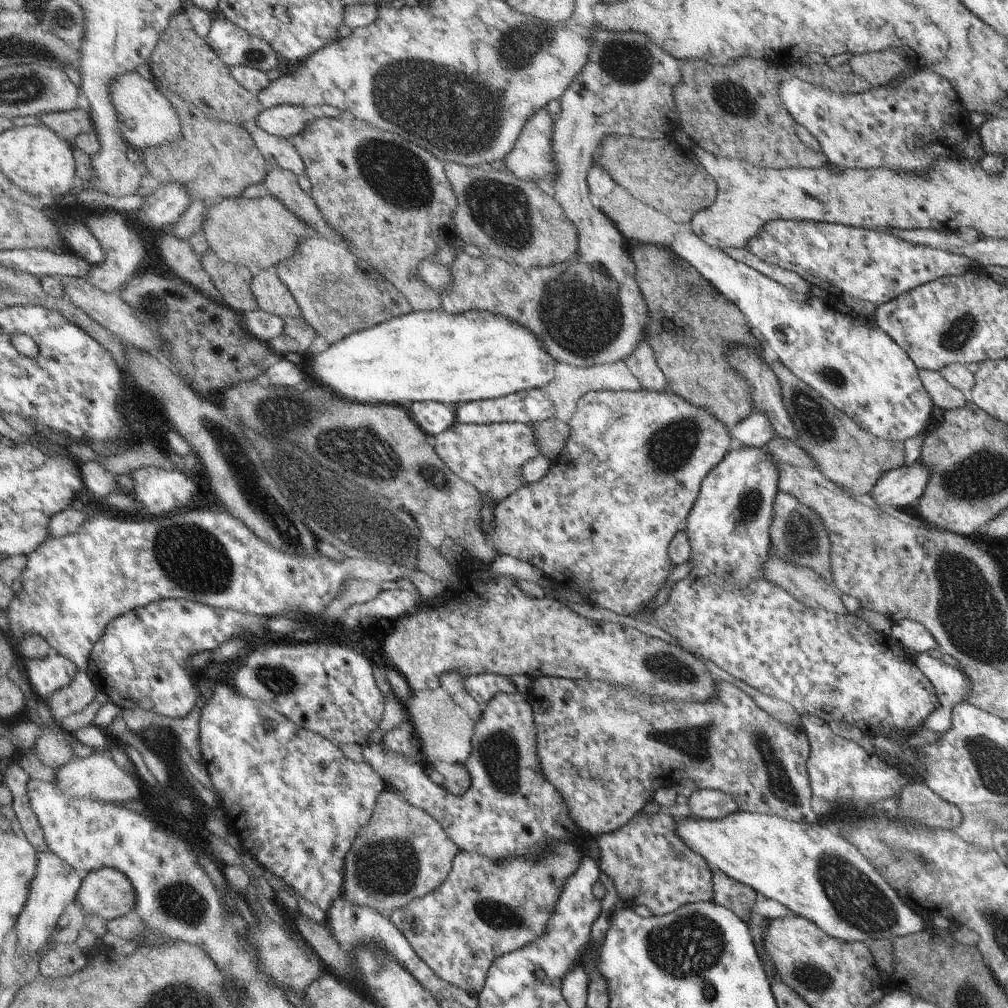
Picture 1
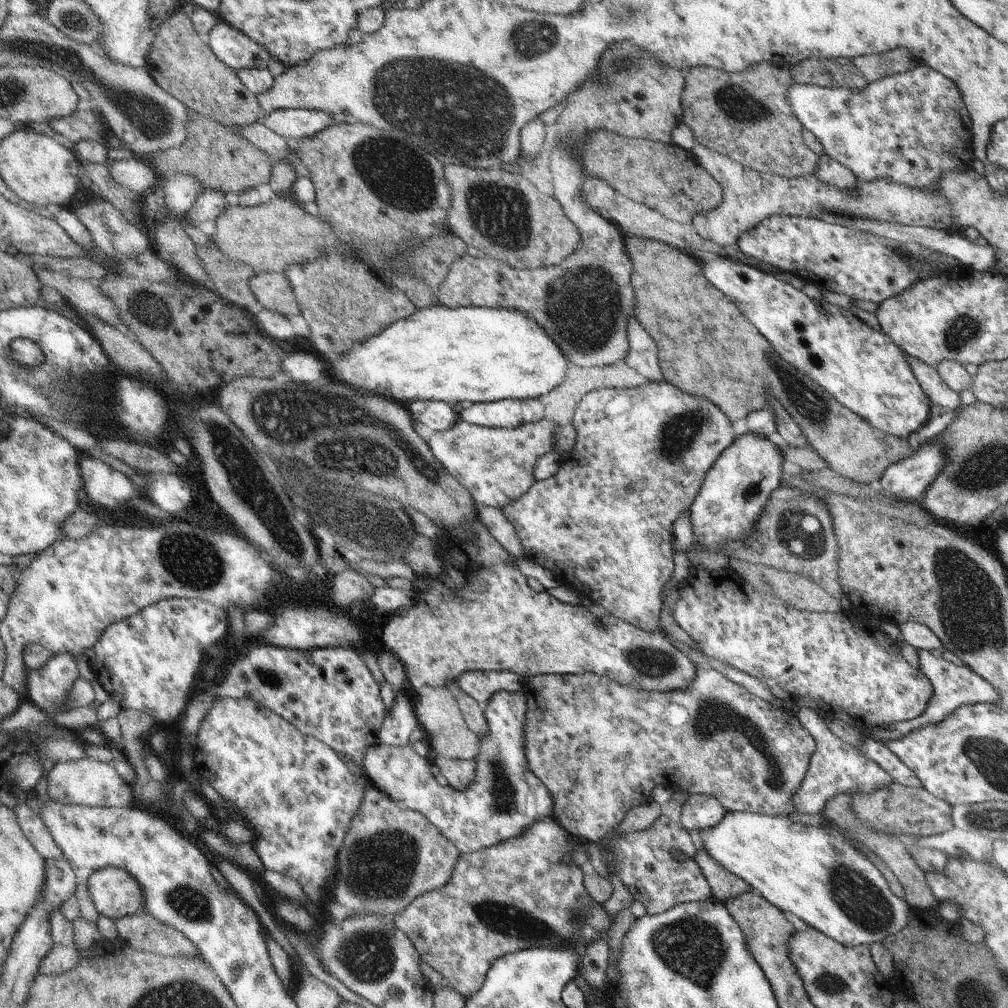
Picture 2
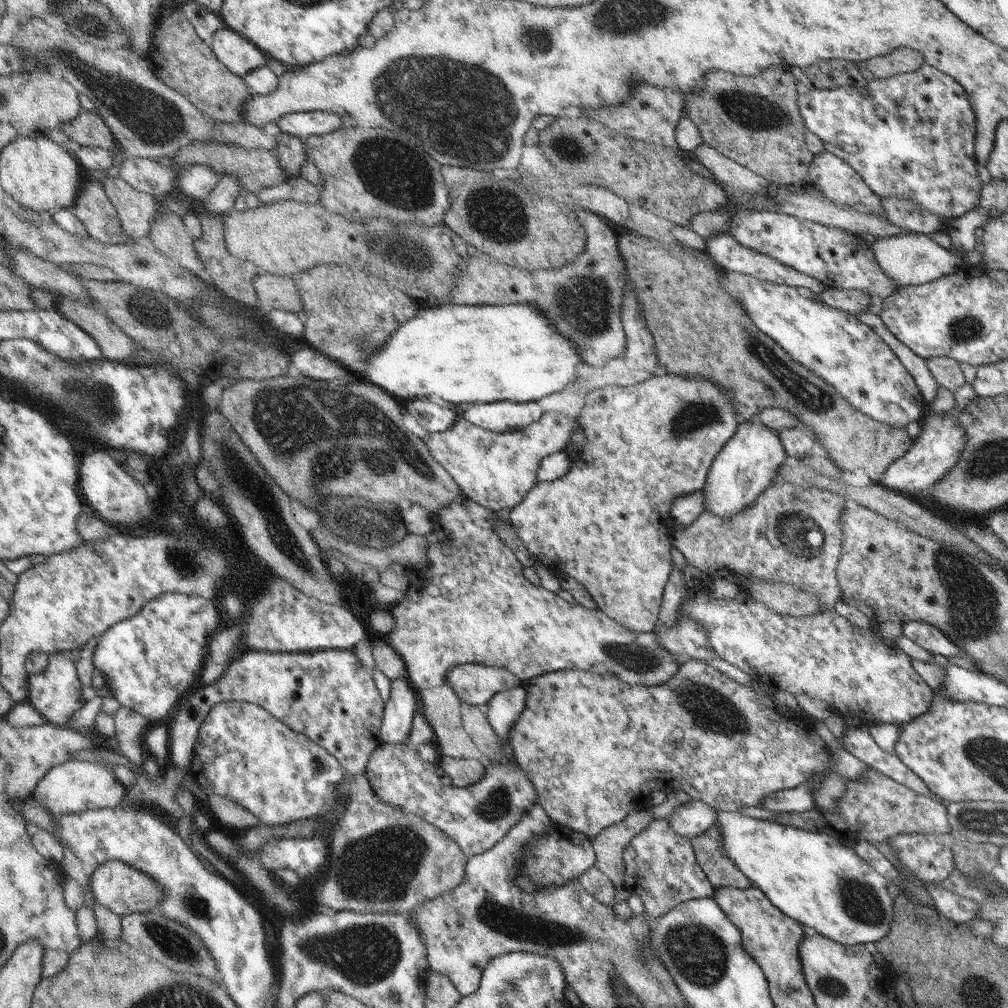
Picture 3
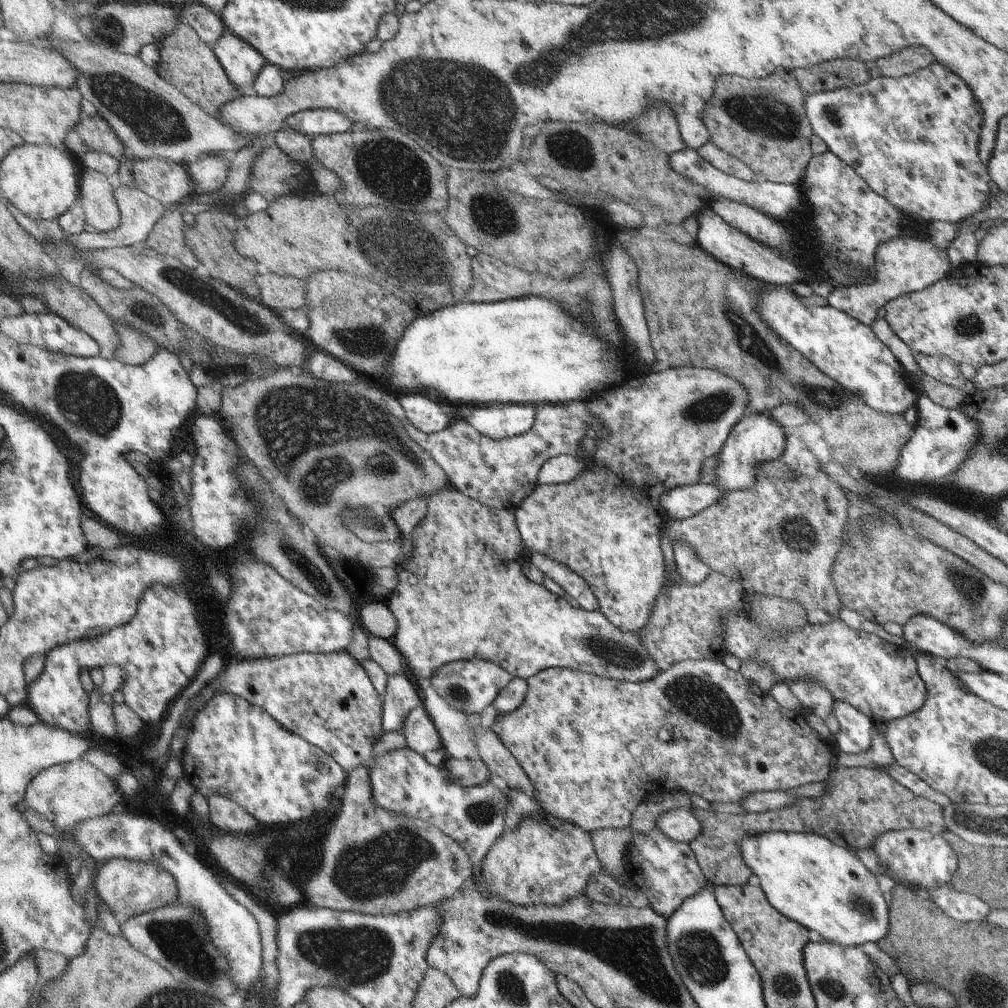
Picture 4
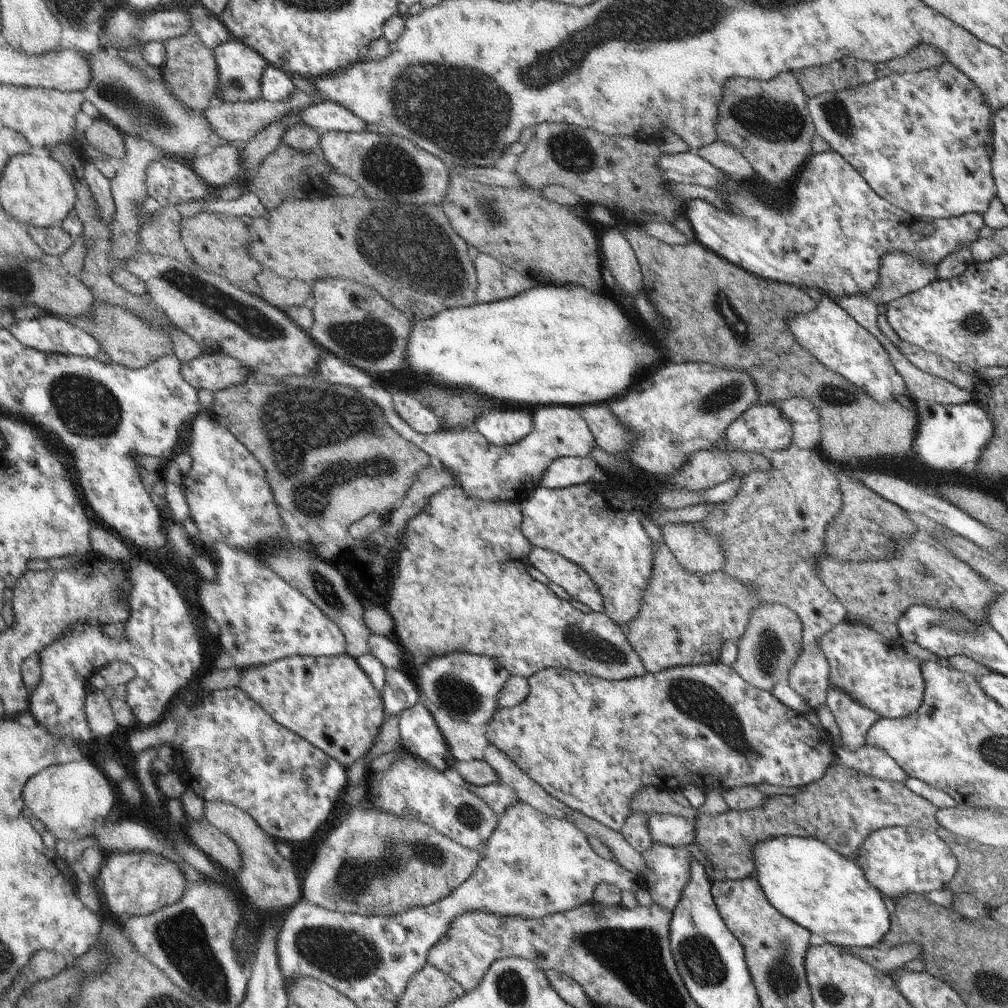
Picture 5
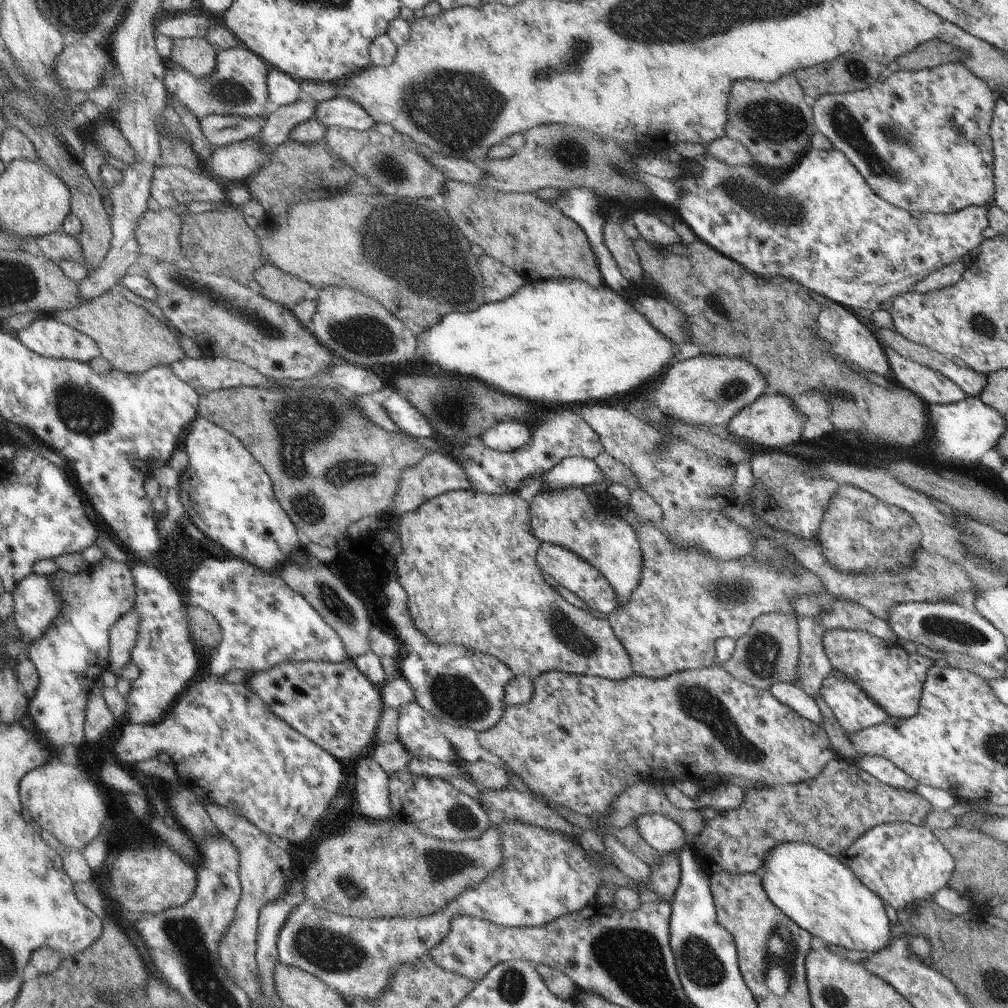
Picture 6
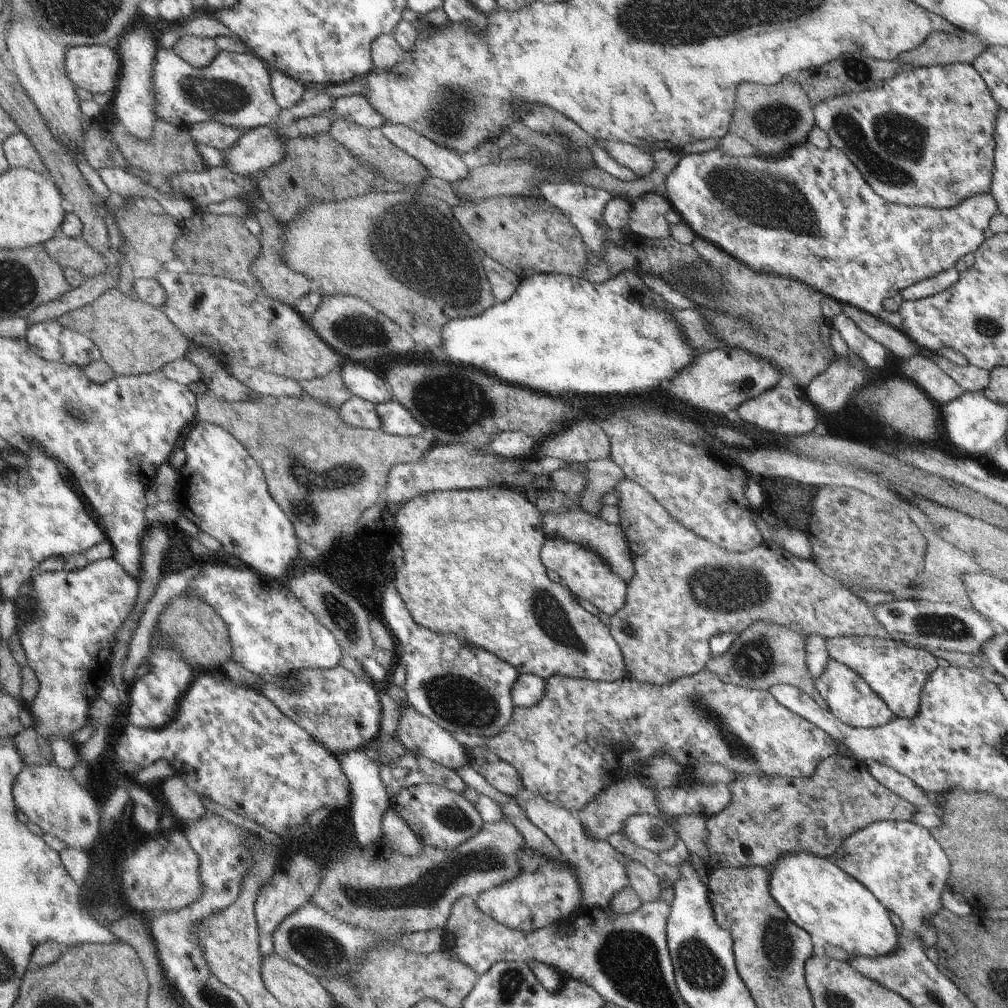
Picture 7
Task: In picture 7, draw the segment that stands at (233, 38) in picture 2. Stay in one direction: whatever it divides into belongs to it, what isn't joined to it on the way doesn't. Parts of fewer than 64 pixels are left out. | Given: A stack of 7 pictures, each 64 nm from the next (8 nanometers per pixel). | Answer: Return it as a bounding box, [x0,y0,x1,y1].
[153,46,281,132]

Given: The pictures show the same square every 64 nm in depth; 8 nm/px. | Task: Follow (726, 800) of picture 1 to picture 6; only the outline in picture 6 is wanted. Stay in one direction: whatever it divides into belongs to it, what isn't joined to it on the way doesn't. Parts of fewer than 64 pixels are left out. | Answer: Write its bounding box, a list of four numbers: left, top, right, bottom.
[632,814,685,851]

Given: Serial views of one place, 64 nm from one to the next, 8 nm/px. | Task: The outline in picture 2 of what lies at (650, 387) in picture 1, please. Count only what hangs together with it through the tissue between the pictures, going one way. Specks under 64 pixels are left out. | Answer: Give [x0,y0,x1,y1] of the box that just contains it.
[623,315,663,381]

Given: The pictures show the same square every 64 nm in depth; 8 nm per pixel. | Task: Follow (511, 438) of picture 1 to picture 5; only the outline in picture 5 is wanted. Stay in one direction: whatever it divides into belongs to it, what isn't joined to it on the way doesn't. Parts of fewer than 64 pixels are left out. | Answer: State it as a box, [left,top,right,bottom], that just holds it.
[371,383,596,502]

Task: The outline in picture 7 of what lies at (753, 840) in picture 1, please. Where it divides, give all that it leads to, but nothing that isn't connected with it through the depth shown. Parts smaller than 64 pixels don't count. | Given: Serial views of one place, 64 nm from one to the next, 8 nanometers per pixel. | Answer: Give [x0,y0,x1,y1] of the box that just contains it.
[768,852,899,957]

